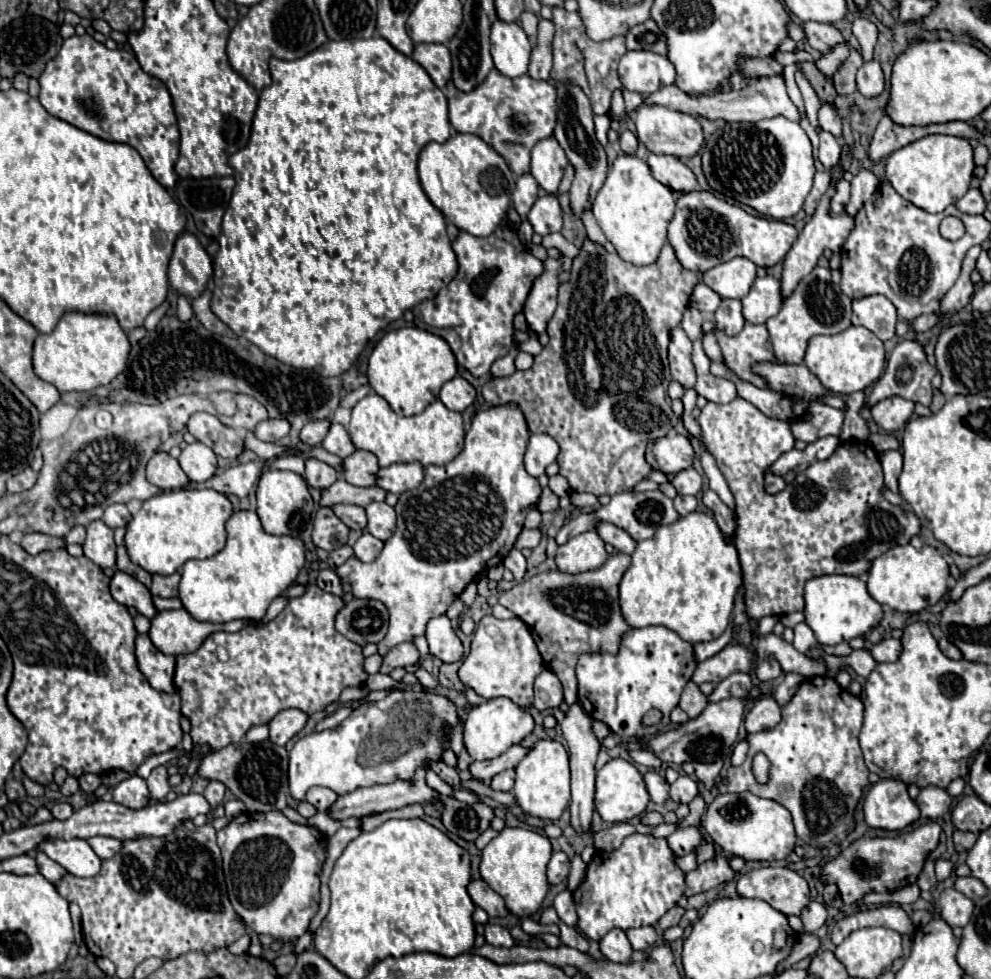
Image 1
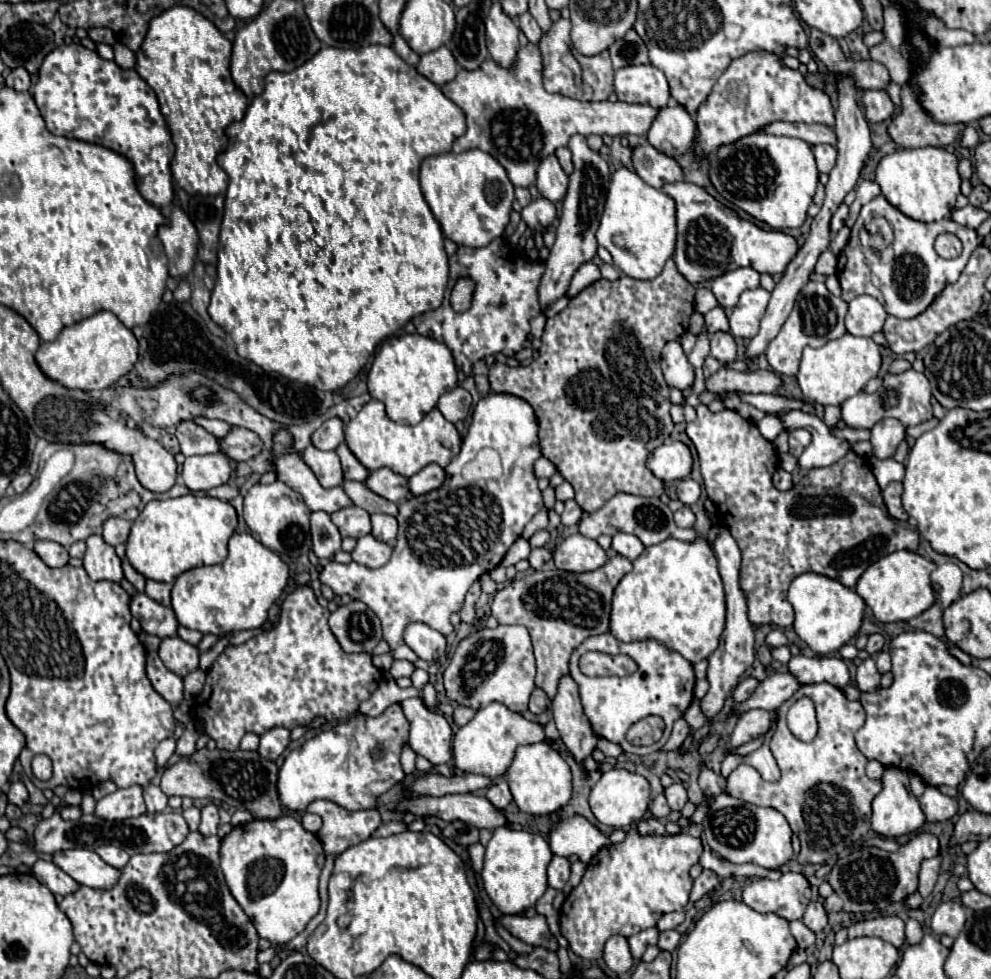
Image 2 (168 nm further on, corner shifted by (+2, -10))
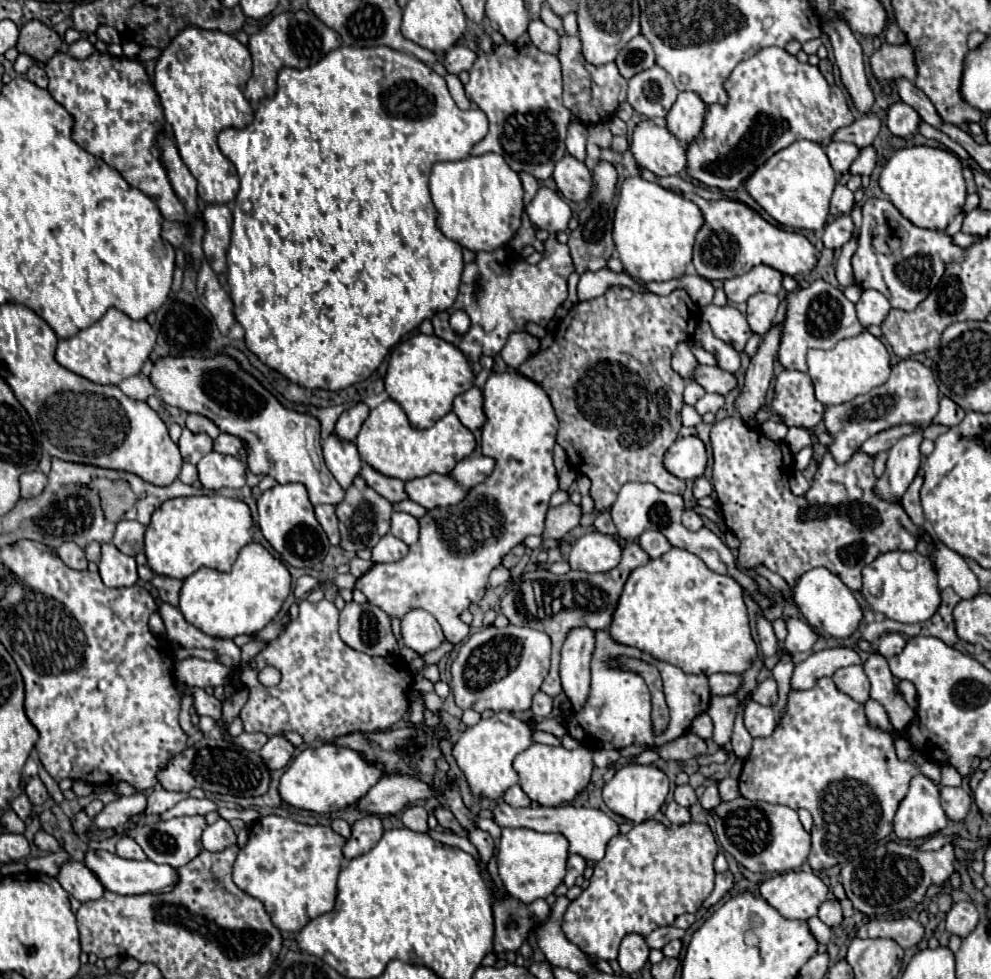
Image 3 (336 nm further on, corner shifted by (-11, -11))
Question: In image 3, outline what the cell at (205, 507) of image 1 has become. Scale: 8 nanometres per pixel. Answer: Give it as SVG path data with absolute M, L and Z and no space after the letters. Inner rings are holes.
M223 495L177 497L165 501L145 529L147 565L157 575L187 579L201 567L231 571L241 547L253 539L253 519L249 507L239 499Z

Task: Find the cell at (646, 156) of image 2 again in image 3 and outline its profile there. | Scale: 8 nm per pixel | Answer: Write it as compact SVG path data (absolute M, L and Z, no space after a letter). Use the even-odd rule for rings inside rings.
M653 121L637 125L631 141L635 161L649 169L655 177L677 175L687 167L687 155L683 145L665 129Z

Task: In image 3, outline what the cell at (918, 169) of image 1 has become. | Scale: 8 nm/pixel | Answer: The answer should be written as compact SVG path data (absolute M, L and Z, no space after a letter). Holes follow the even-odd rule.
M905 147L899 149L883 167L879 185L889 195L891 203L917 227L945 229L951 219L963 209L967 189L963 165L959 157L939 147Z

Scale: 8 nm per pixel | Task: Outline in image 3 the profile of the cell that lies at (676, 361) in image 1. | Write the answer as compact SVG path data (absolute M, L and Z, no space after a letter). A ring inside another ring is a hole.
M679 343L675 353L673 353L673 369L683 377L683 379L695 379L695 369L697 369L697 359L693 351L689 349L687 343Z

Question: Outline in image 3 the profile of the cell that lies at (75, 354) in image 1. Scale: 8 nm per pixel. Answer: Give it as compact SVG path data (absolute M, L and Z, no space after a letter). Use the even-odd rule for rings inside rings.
M109 309L97 323L81 329L71 339L61 339L55 359L65 369L101 385L119 385L123 379L141 371L155 347L155 331L147 321L133 321L119 309Z

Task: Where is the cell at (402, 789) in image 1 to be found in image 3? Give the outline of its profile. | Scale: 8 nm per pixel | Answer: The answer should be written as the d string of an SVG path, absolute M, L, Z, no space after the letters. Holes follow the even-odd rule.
M499 801L493 807L493 821L503 829L503 827L523 827L523 829L533 829L539 833L563 833L565 839L569 841L569 853L579 853L583 859L587 861L601 861L605 855L605 847L607 841L611 841L611 837L615 837L619 833L617 823L607 817L603 811L599 809L587 809L587 807L523 807L523 809L515 809L511 805L507 805L505 801Z

